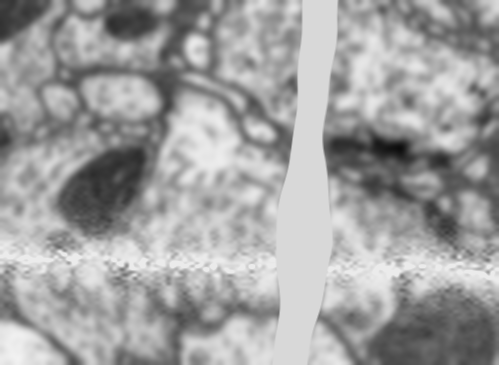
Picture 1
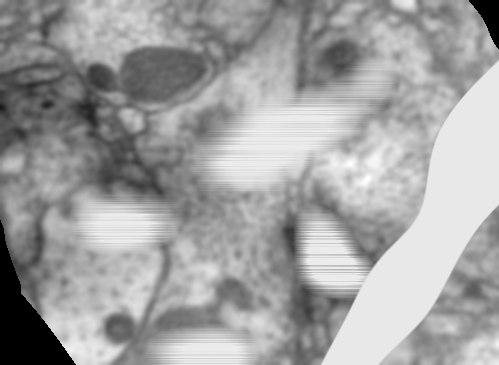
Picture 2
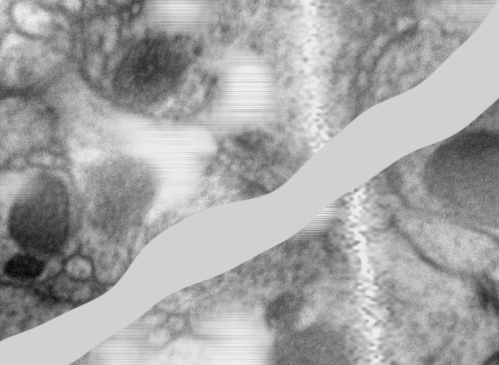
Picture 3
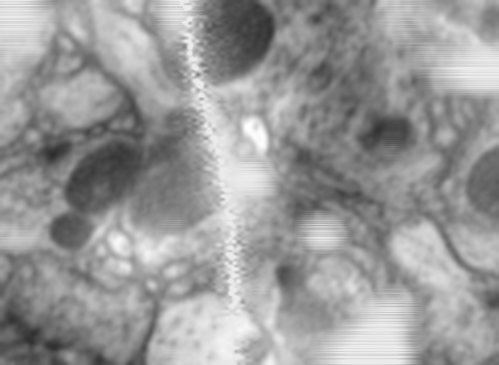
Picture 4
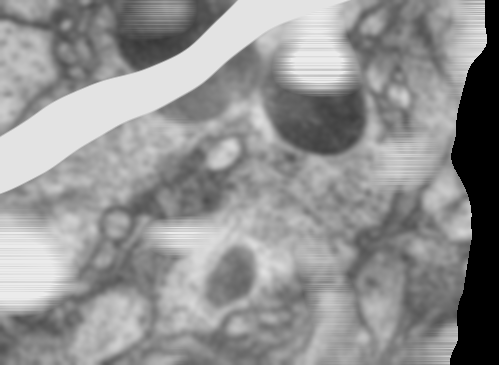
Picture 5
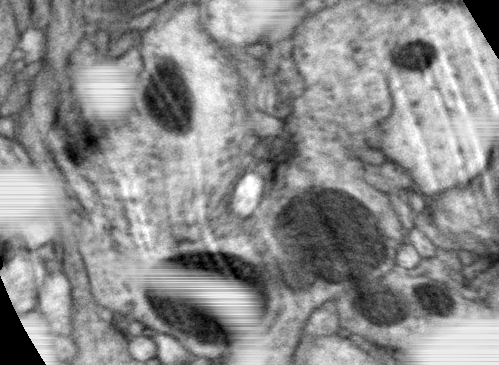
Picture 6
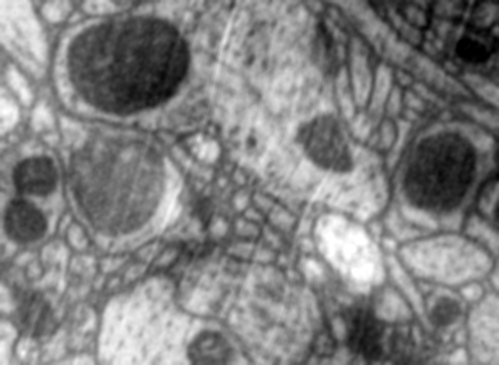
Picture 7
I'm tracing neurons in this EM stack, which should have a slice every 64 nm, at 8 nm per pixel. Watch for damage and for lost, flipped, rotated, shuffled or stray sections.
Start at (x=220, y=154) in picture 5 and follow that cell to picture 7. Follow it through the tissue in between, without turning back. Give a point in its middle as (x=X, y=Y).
(x=207, y=149)

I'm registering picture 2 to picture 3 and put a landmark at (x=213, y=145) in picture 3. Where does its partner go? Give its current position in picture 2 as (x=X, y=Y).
(x=297, y=172)

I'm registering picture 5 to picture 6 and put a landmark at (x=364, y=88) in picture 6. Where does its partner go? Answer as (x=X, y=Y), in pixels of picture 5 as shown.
(x=60, y=179)

